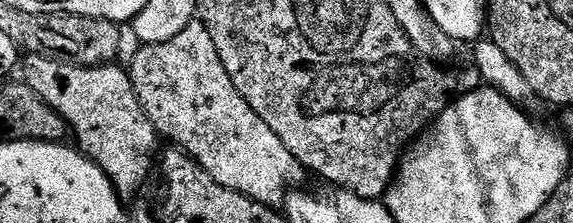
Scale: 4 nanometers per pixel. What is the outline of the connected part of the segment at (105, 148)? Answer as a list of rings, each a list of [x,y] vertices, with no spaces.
[[[32,54],[26,60],[28,62],[24,61],[21,66],[22,81],[29,88],[33,88],[33,92],[37,92],[37,96],[41,96],[43,102],[49,104],[49,108],[56,110],[66,120],[73,138],[75,134],[74,141],[77,143],[78,150],[88,158],[92,158],[101,168],[101,172],[109,176],[120,198],[130,200],[146,184],[151,169],[154,166],[156,169],[157,151],[161,146],[161,139],[155,133],[155,125],[149,120],[149,116],[145,116],[137,100],[130,73],[124,67],[122,70],[119,64],[70,66],[64,62],[54,62],[43,58],[40,54]]]

